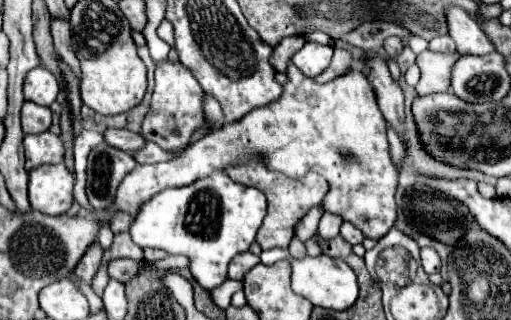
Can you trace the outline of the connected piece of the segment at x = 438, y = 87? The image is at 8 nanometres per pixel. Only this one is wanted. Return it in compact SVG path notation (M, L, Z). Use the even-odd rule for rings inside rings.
M422 52L418 54L418 68L420 68L420 82L416 84L416 92L420 96L428 96L434 92L446 92L450 88L450 72L454 62L462 56L460 52L442 54L442 52Z

